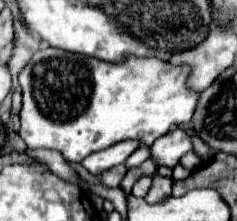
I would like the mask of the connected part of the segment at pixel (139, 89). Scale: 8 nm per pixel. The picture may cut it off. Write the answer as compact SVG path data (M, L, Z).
M47 47L37 51L19 75L23 89L19 135L31 149L47 147L61 151L69 163L81 163L87 155L103 151L119 141L137 139L145 145L153 145L155 139L165 135L173 125L193 119L201 93L187 87L189 75L191 65L173 65L157 57L125 57L119 63L107 63L89 55Z

